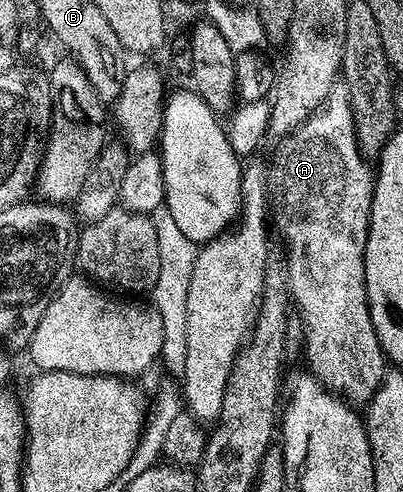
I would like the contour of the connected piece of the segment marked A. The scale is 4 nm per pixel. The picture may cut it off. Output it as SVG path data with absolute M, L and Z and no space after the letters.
M334 91L330 93L320 109L315 110L305 121L286 133L289 134L278 143L277 150L273 153L273 166L270 164L267 169L267 193L271 198L272 224L273 221L277 224L277 229L281 232L282 239L285 240L285 249L289 252L285 257L286 270L284 269L287 274L287 293L292 304L294 301L298 311L301 312L301 329L305 332L305 357L309 360L307 369L329 392L336 393L338 397L350 403L358 403L357 401L365 403L376 393L377 386L381 384L381 378L387 372L387 358L382 353L381 344L375 335L375 327L371 323L369 304L365 294L365 243L369 234L369 211L373 202L375 173L370 166L369 169L365 166L367 164L366 158L357 147L357 132L355 131L348 92Z

